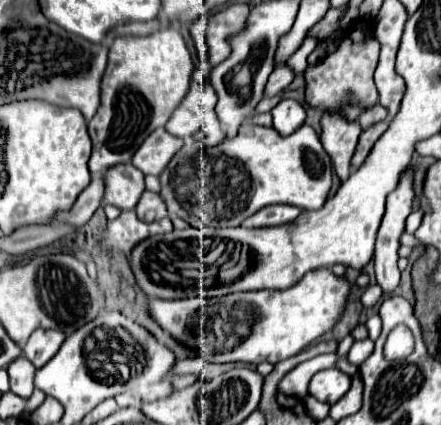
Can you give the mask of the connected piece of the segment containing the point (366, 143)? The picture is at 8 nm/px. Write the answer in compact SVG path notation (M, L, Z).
M386 119L386 121L382 121L382 123L376 123L376 125L372 125L370 129L366 129L366 131L360 135L360 141L358 141L356 153L354 153L354 157L352 157L352 171L356 171L356 169L364 163L366 155L370 153L370 149L372 149L372 147L374 147L374 143L378 141L378 137L386 131L388 123L390 123L388 119Z

